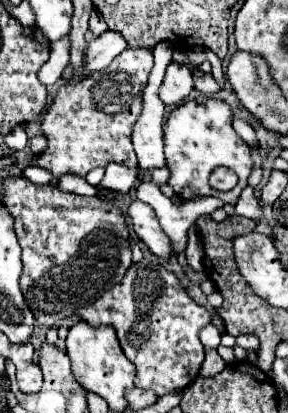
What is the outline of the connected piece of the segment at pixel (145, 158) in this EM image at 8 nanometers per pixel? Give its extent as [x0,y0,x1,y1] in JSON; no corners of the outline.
[133,42,173,170]

